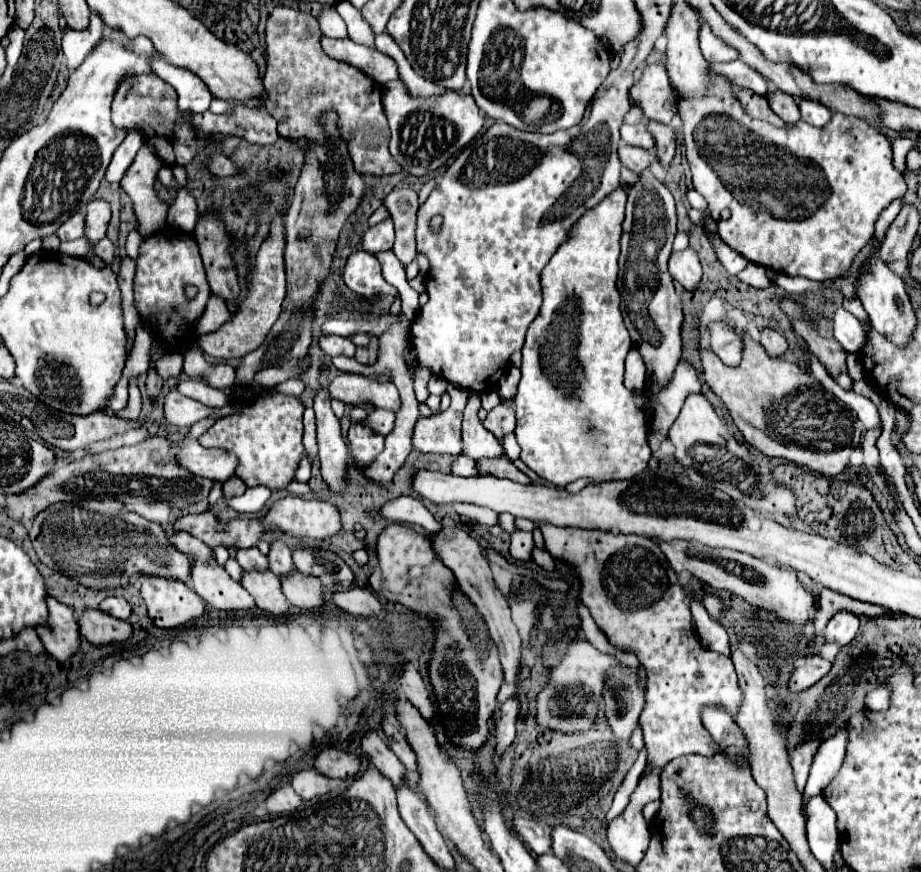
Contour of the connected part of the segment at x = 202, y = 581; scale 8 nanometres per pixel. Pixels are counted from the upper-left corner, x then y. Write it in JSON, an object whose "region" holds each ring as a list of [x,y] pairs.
{"region":[[[173,523],[163,525],[163,529],[165,529],[165,537],[167,537],[167,541],[169,541],[175,549],[179,549],[181,553],[185,553],[187,557],[193,555],[193,559],[189,559],[189,561],[191,561],[191,587],[195,587],[193,591],[195,591],[195,593],[197,593],[207,605],[211,605],[211,607],[215,607],[215,609],[223,609],[223,611],[255,607],[253,597],[241,587],[241,583],[233,581],[233,579],[227,575],[227,571],[225,571],[223,567],[217,565],[217,559],[215,559],[213,549],[209,549],[201,539],[189,535],[187,531],[179,531],[179,529],[175,529]]]}

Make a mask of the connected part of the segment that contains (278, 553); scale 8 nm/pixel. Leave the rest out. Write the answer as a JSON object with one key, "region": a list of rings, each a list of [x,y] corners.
{"region":[[[279,539],[271,541],[267,559],[269,559],[269,569],[271,569],[277,577],[283,577],[283,575],[287,575],[289,571],[295,569],[293,559],[291,559],[291,549],[289,549],[283,541],[279,541]]]}

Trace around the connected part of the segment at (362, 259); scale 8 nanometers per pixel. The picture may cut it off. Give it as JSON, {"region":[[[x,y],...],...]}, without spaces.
{"region":[[[363,249],[355,251],[345,265],[345,273],[343,273],[343,281],[345,285],[357,293],[357,295],[365,295],[365,297],[373,297],[373,295],[393,295],[400,297],[399,292],[391,287],[383,275],[381,275],[381,265],[377,261],[375,255],[365,253]]]}

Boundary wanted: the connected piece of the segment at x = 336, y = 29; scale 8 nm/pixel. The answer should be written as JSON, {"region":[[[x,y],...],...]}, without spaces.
{"region":[[[335,7],[321,9],[317,21],[319,21],[319,27],[321,27],[321,31],[323,31],[325,37],[347,37],[345,21],[341,19],[341,15],[337,13]]]}

